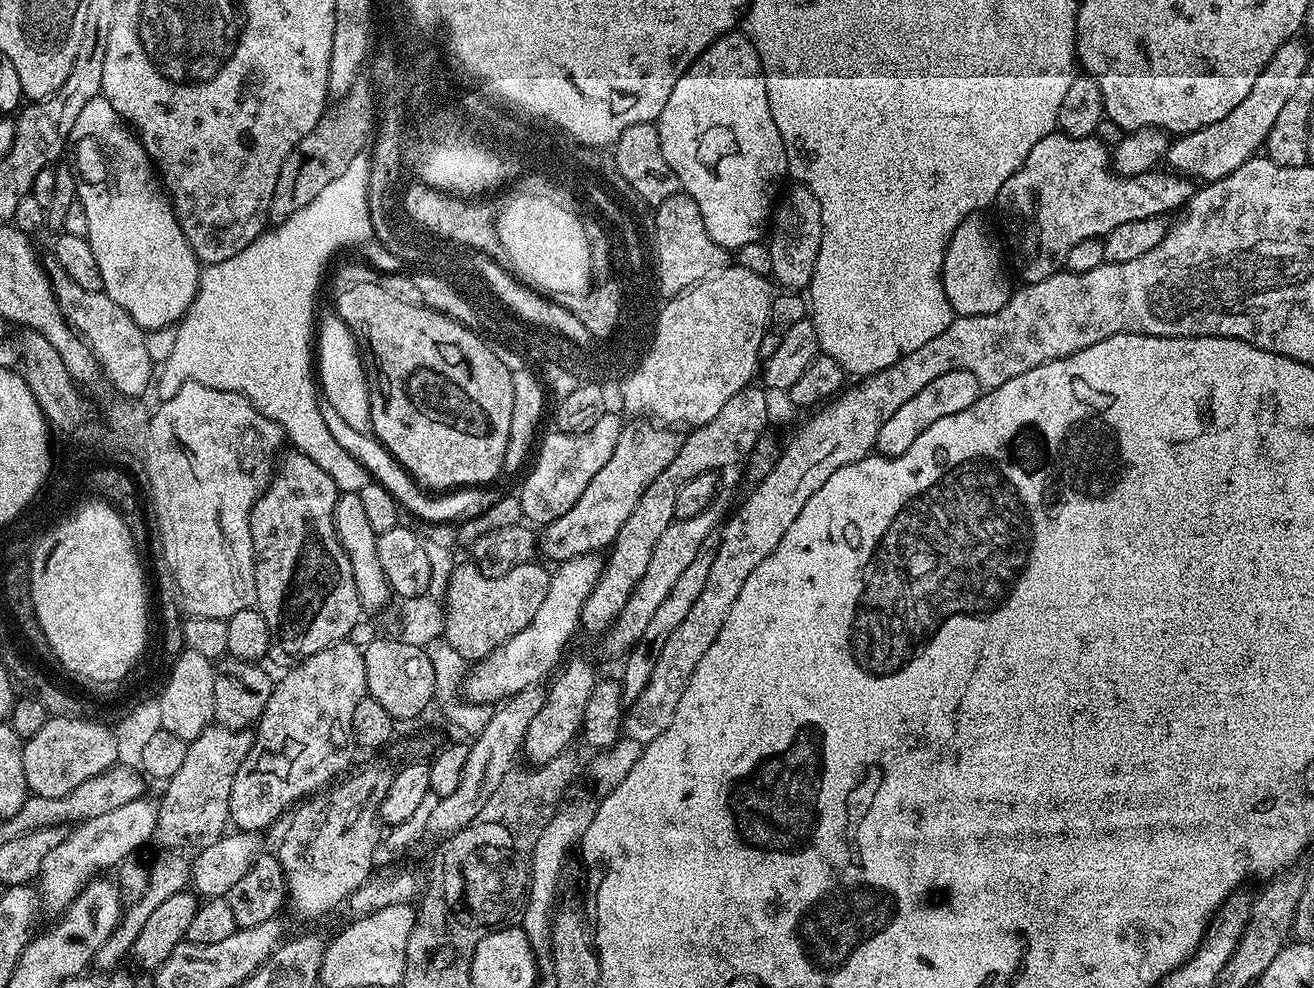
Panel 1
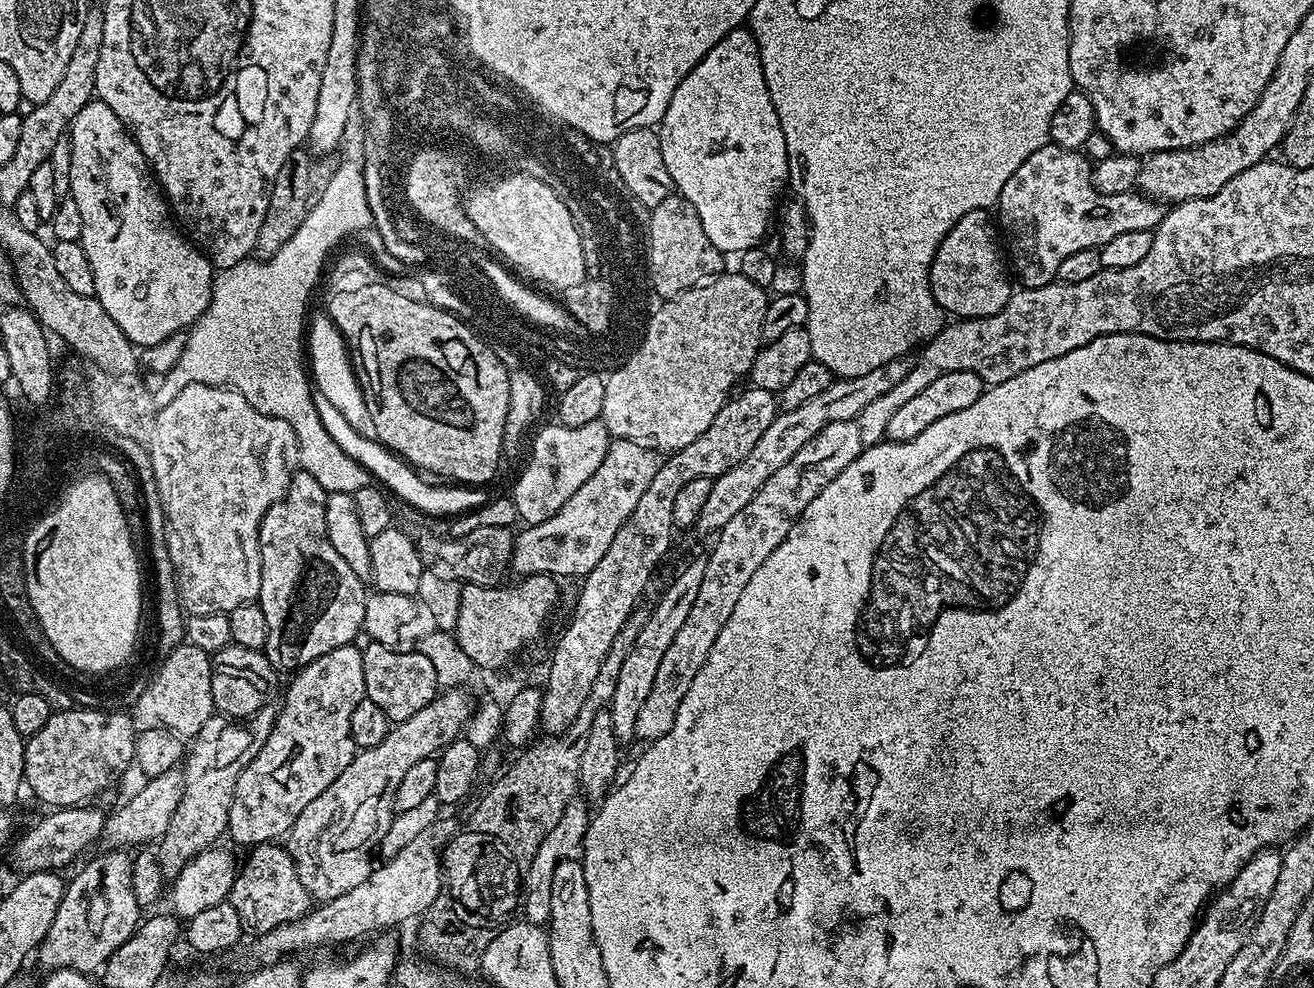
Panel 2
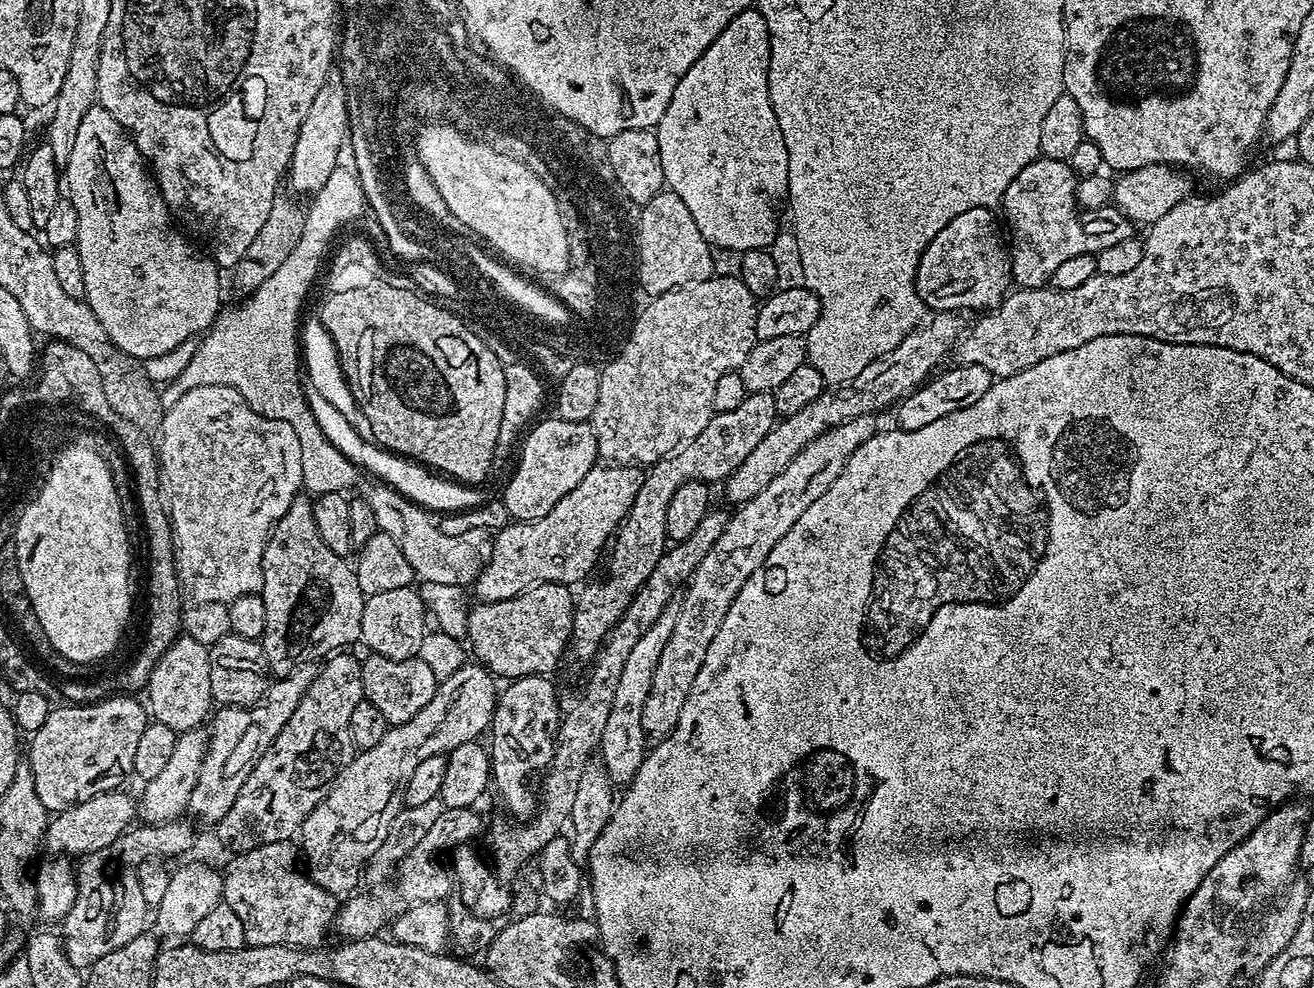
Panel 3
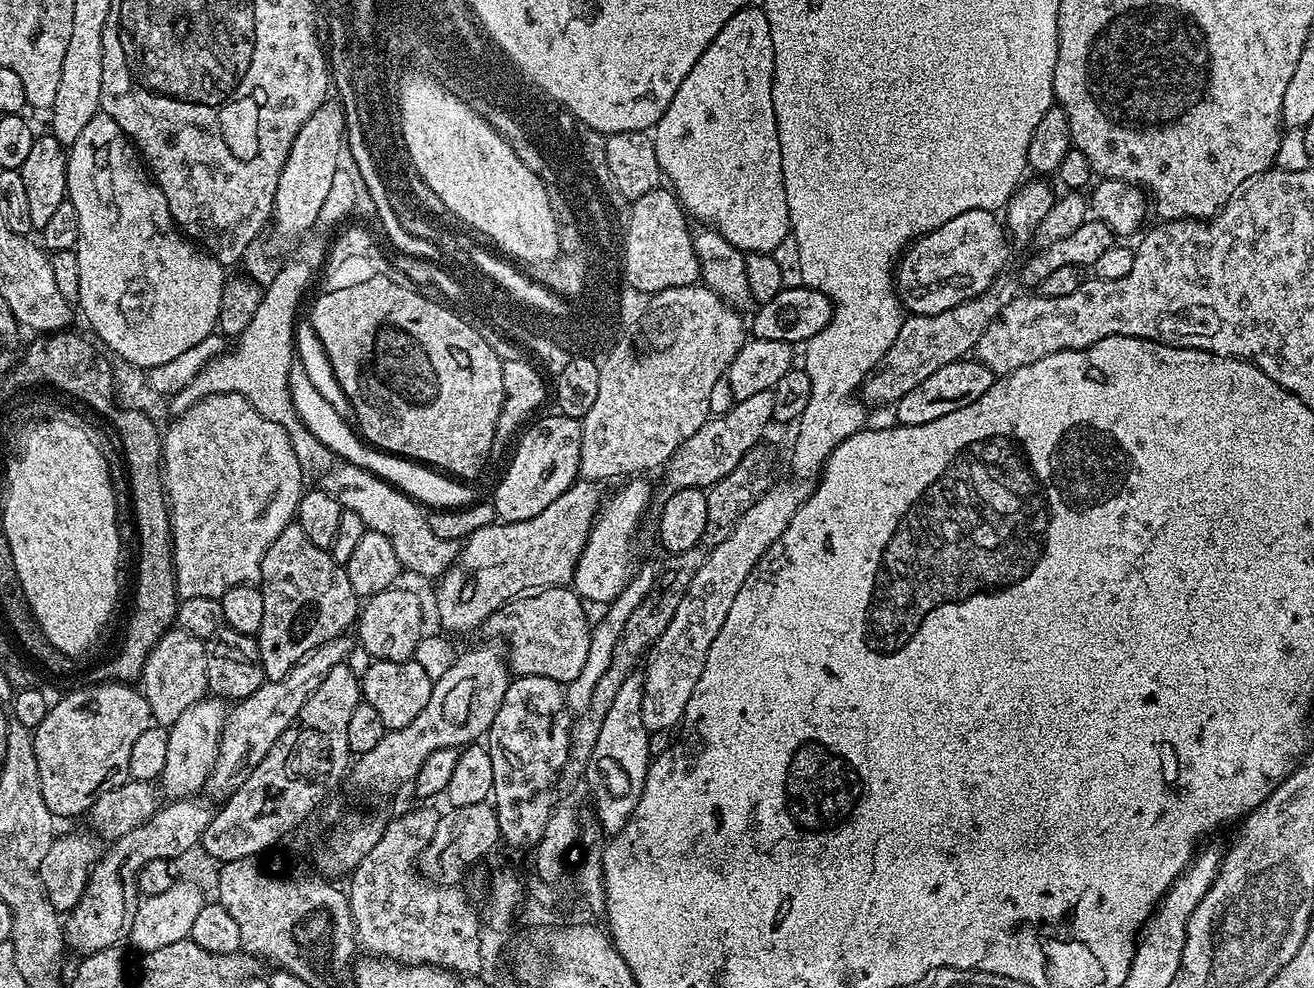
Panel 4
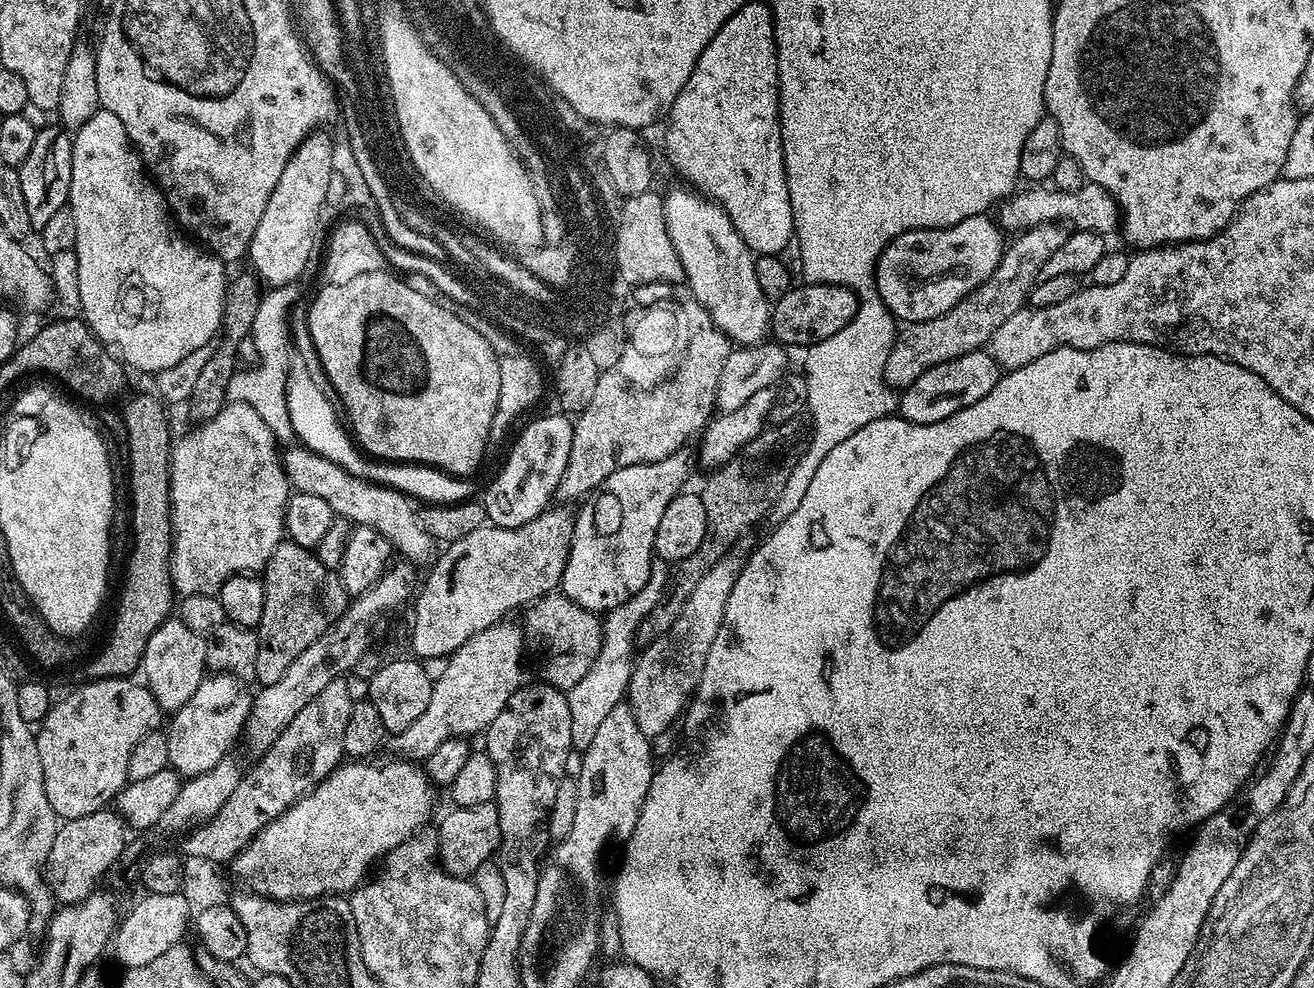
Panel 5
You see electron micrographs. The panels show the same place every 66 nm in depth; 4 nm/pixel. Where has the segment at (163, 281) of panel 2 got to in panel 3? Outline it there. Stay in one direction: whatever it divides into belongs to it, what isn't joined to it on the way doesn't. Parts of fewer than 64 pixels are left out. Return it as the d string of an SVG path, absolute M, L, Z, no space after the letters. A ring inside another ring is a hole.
M150 192L148 202L144 200L144 204L138 204L138 210L132 208L124 212L126 216L122 218L108 218L102 222L98 216L92 218L92 210L88 210L88 204L84 206L82 202L86 200L78 202L80 209L75 246L86 274L84 300L94 310L98 322L102 322L107 339L113 340L113 345L134 359L145 361L174 350L189 337L199 337L212 327L222 308L221 269L215 260L204 254L199 256L192 249L193 241L174 223L163 196Z

